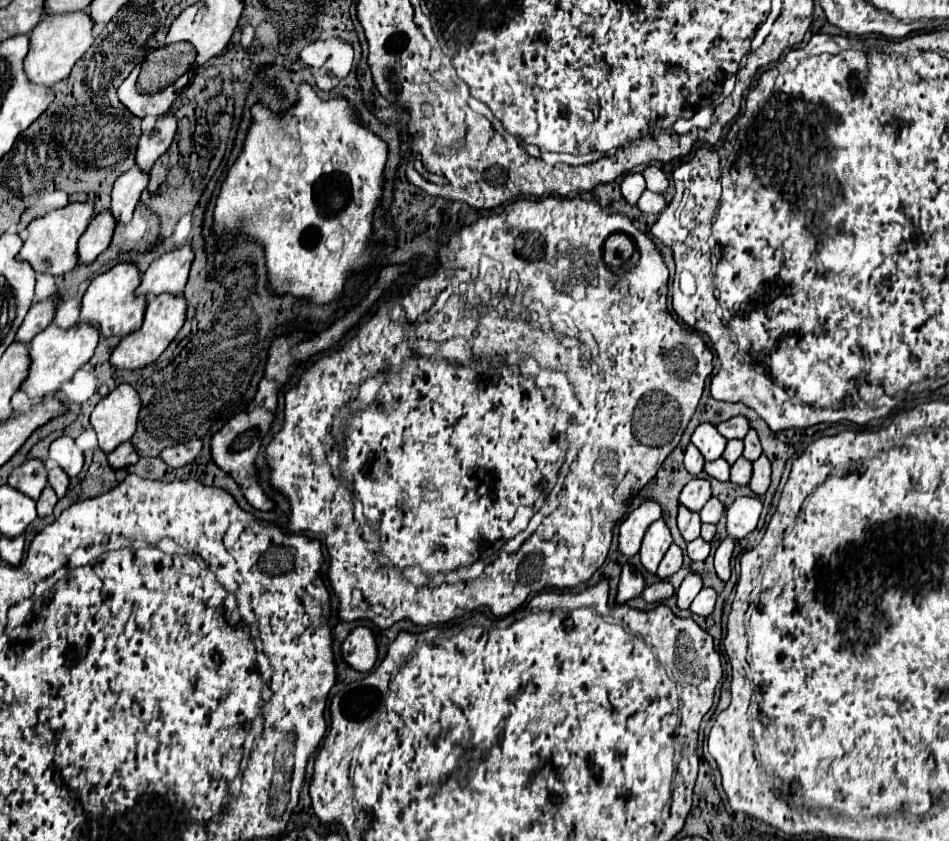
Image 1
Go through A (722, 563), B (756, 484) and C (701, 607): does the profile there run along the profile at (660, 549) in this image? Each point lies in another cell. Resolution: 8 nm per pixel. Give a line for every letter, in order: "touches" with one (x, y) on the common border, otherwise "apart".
A: apart
B: apart
C: apart

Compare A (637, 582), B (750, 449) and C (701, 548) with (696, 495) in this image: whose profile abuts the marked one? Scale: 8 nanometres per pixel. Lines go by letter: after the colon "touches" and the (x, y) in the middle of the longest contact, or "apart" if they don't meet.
A: apart
B: apart
C: apart

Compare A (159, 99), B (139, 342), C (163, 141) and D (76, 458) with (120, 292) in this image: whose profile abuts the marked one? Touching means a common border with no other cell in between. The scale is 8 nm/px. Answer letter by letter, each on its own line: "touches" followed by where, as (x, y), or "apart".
A: apart
B: touches (141, 322)
C: apart
D: apart

